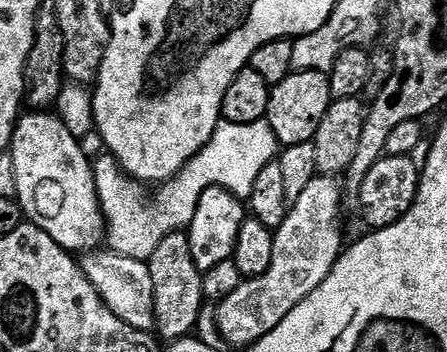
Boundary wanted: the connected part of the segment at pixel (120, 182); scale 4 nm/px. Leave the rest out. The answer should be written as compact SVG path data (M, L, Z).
M267 118L246 125L220 122L207 145L172 179L159 184L155 188L156 195L151 195L145 184L125 173L113 155L100 154L94 159L92 172L104 215L107 246L122 257L149 260L164 237L172 232L183 232L192 224L194 209L198 209L198 201L202 201L206 189L221 187L239 199L251 200L258 173L277 159L278 144Z

